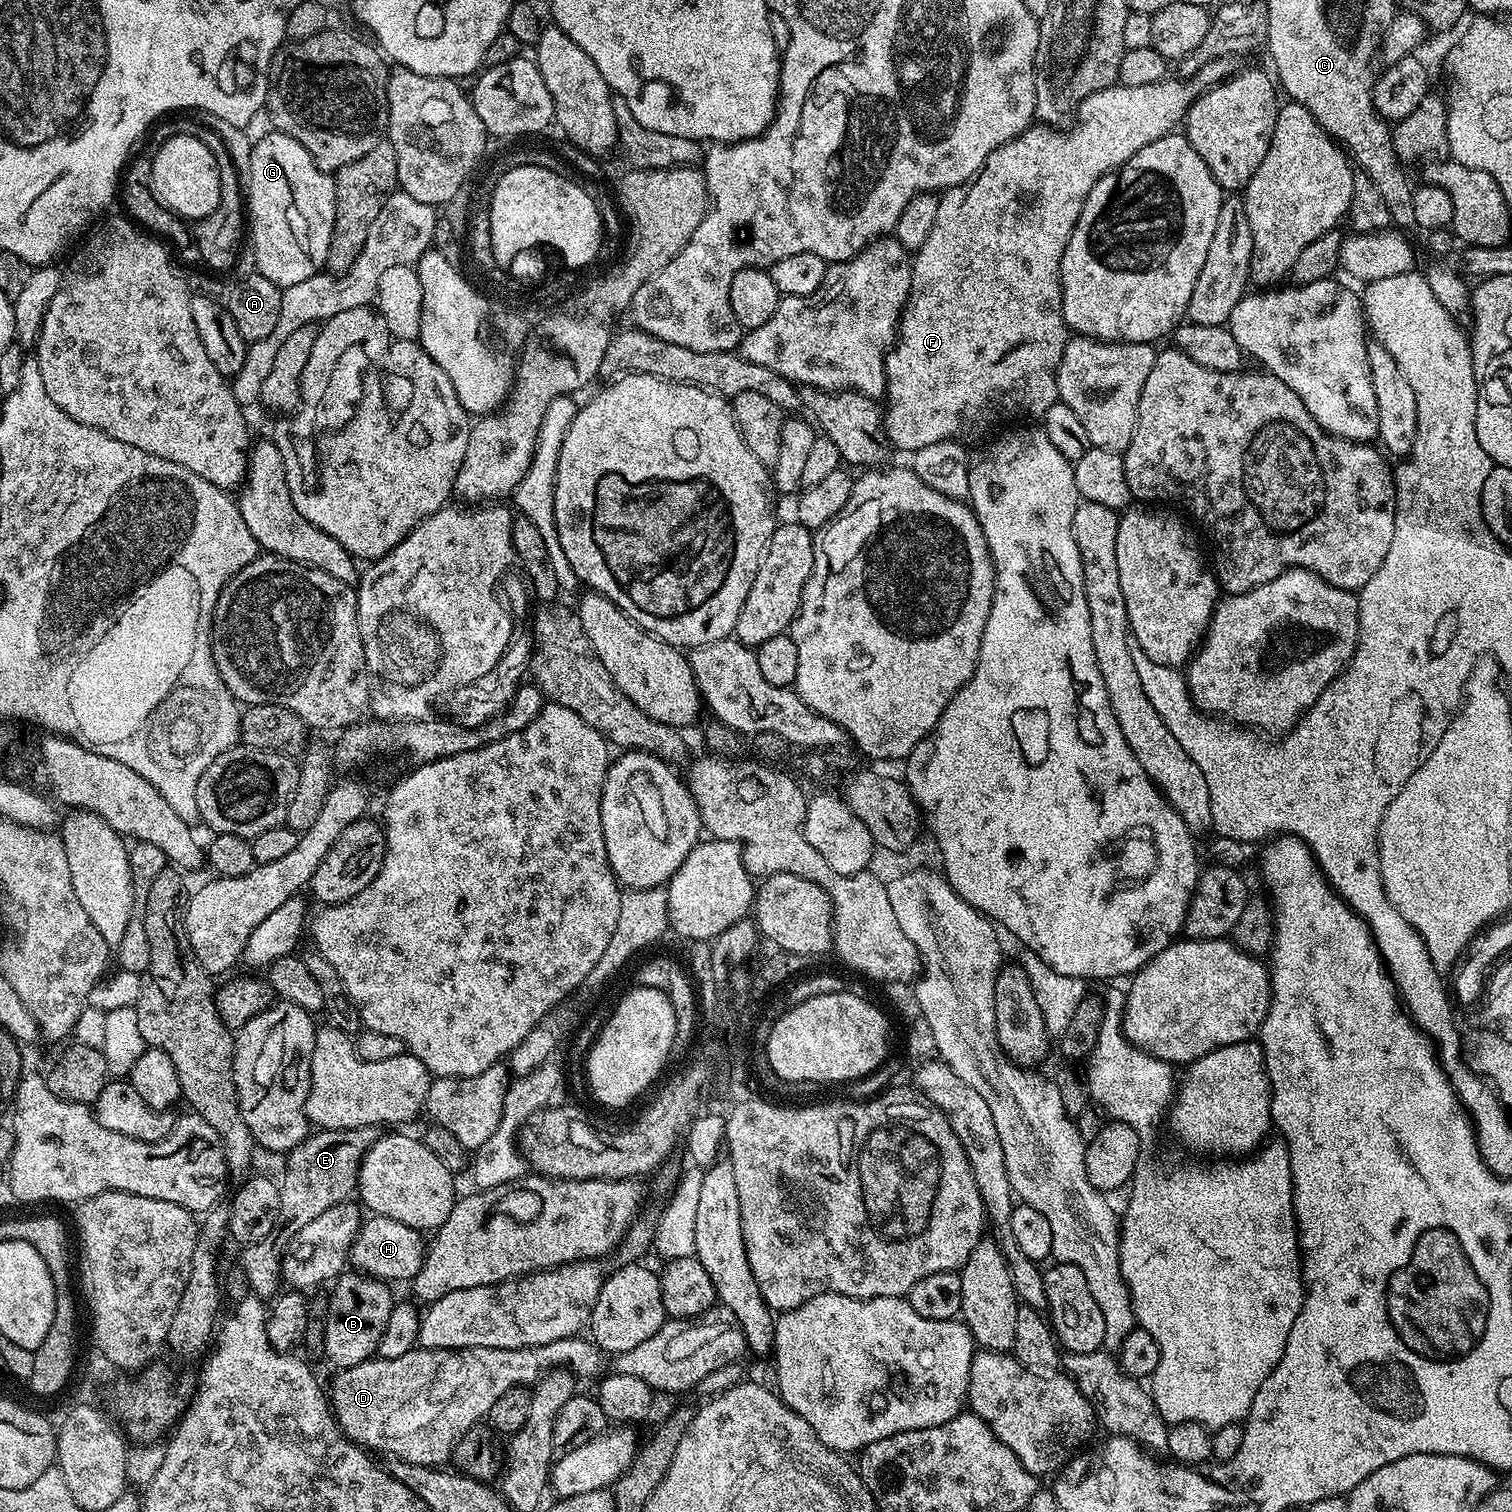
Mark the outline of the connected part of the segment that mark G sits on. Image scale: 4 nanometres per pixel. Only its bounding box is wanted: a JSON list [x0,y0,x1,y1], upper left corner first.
[246,130,335,288]

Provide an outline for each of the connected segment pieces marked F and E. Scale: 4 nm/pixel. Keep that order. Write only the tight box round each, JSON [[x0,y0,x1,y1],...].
[[882,58,1234,454],[280,1127,380,1226]]

